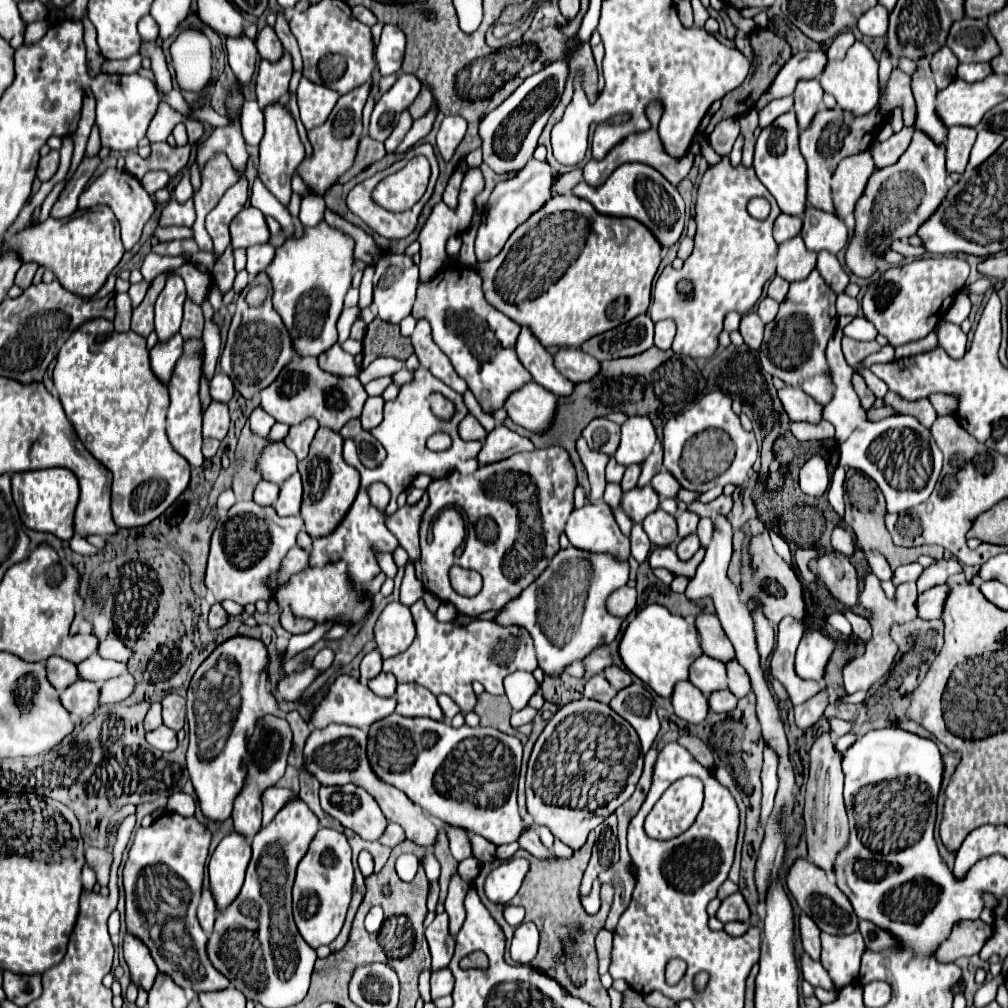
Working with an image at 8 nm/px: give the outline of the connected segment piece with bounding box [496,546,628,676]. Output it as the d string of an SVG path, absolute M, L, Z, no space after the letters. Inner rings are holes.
M570 546L566 550L560 550L552 558L550 566L542 572L542 576L534 584L530 584L518 598L508 602L504 606L504 610L496 616L496 620L500 624L524 626L534 638L538 664L544 670L544 674L560 676L572 662L584 660L592 650L596 650L604 644L612 644L616 640L616 636L620 634L620 628L622 628L622 618L612 616L608 612L606 600L616 588L622 588L626 582L628 582L628 564L626 562L622 564L622 562L614 560L610 554L590 554L590 552L582 552L582 550L576 550Z

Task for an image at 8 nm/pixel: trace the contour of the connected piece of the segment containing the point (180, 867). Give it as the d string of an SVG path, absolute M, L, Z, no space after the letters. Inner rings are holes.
M164 812L148 828L136 830L124 864L128 934L148 946L160 972L172 976L180 988L196 994L230 986L228 978L212 968L206 950L208 936L196 918L210 842L212 834L206 822Z

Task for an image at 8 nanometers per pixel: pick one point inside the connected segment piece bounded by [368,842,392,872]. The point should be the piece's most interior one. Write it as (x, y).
(380, 853)

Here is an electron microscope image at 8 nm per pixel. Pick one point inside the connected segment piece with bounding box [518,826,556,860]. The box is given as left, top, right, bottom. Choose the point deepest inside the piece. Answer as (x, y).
(530, 841)

